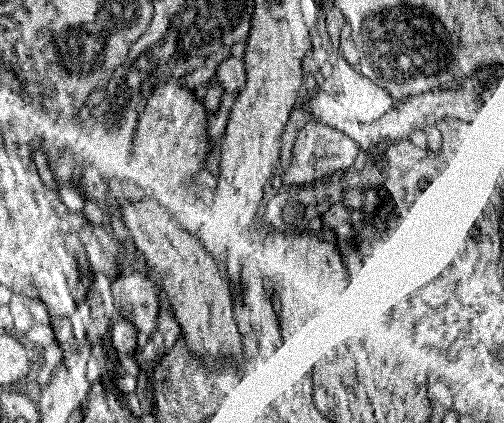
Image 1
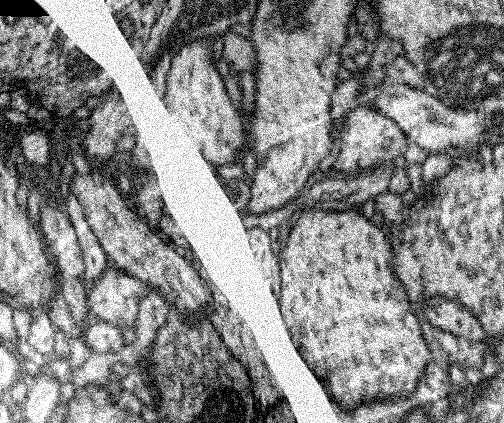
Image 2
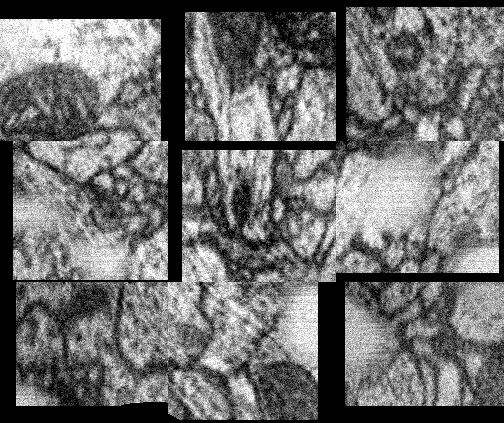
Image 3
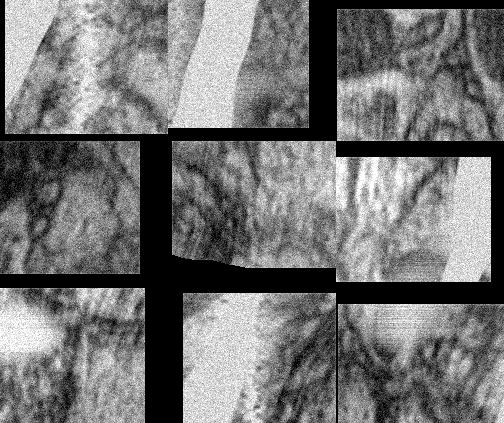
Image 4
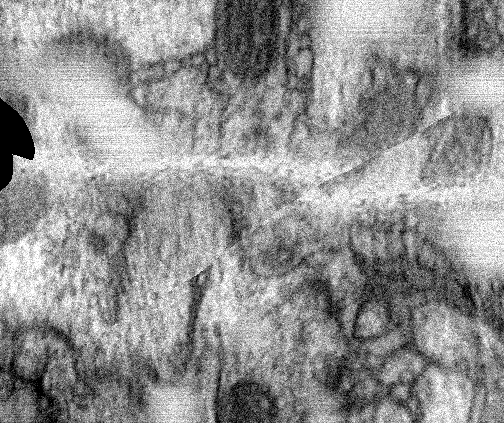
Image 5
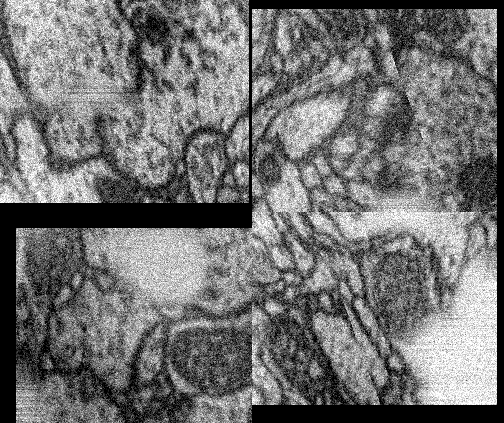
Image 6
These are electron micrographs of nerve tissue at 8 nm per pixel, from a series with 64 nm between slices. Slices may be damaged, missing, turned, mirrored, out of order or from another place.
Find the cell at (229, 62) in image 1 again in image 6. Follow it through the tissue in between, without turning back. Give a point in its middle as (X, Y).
(478, 236)

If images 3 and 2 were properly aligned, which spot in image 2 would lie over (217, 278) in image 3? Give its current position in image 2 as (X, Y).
(299, 234)

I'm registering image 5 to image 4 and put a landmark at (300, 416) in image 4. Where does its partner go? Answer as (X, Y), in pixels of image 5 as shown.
(421, 223)

